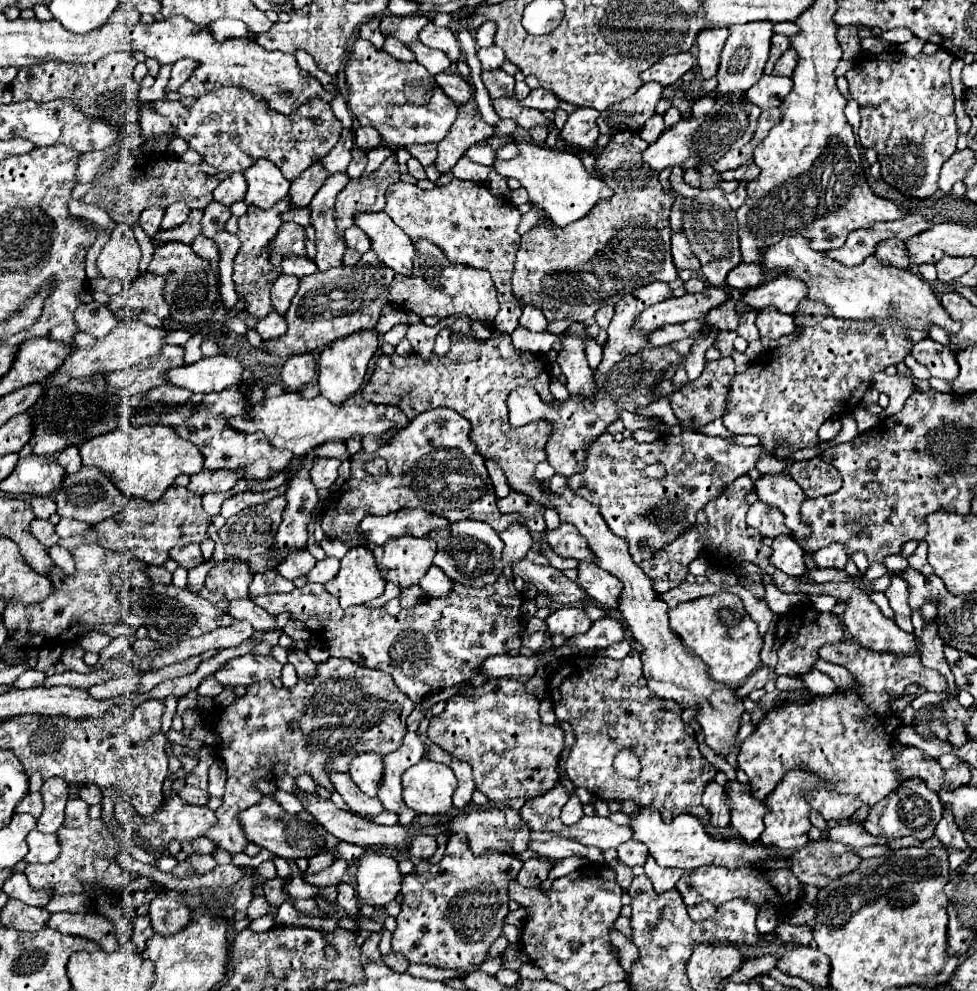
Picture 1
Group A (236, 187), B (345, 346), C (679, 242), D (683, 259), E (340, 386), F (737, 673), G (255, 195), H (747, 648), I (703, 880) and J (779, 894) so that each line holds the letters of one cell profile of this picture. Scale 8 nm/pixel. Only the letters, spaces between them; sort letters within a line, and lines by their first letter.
A
B E
C D
F H
G
I J

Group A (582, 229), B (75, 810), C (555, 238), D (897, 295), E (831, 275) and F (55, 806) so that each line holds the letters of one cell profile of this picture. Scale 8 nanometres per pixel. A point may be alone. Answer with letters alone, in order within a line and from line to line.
A C
B
D E
F

